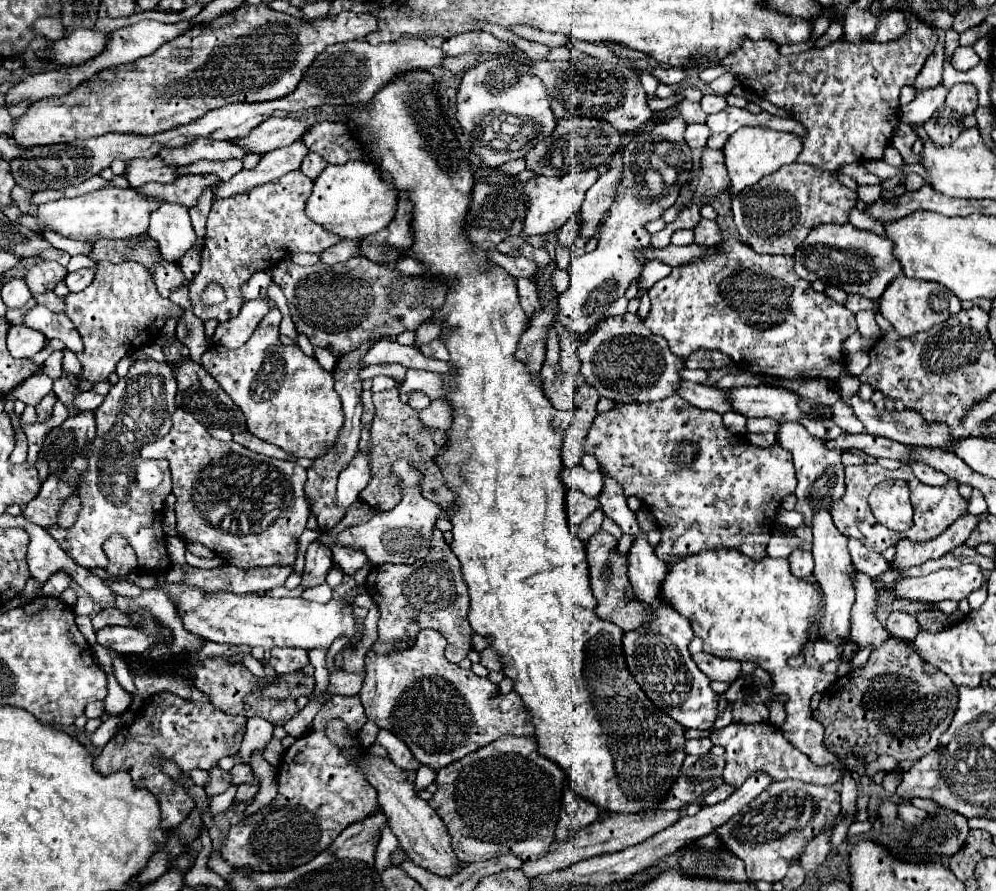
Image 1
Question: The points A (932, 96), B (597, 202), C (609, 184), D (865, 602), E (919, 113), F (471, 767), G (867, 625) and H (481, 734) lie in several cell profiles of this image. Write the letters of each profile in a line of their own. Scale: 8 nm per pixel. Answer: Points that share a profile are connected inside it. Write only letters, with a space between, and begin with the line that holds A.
A E
B C
D G
F
H

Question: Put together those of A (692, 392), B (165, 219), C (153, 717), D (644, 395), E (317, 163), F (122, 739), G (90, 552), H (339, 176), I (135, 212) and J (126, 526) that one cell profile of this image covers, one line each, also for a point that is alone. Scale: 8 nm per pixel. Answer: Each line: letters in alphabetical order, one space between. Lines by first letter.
A
B
C F
D
E
G J
H
I

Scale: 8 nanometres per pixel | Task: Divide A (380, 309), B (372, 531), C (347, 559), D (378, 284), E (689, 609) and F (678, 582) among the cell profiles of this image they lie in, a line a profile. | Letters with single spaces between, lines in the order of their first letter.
A D
B
C
E F

